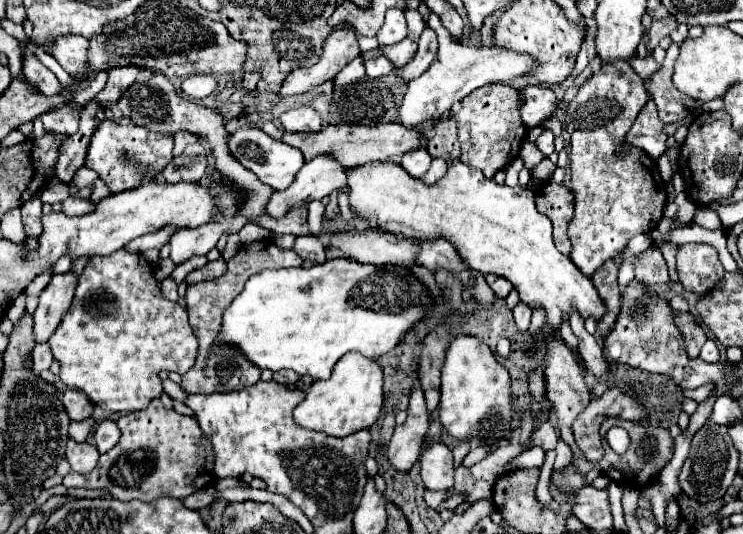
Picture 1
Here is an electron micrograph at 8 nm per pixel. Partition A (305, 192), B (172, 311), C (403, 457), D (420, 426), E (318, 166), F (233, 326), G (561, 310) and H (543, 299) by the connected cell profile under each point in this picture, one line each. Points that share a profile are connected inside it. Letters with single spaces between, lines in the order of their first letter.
A E
B
C D
F
G H

